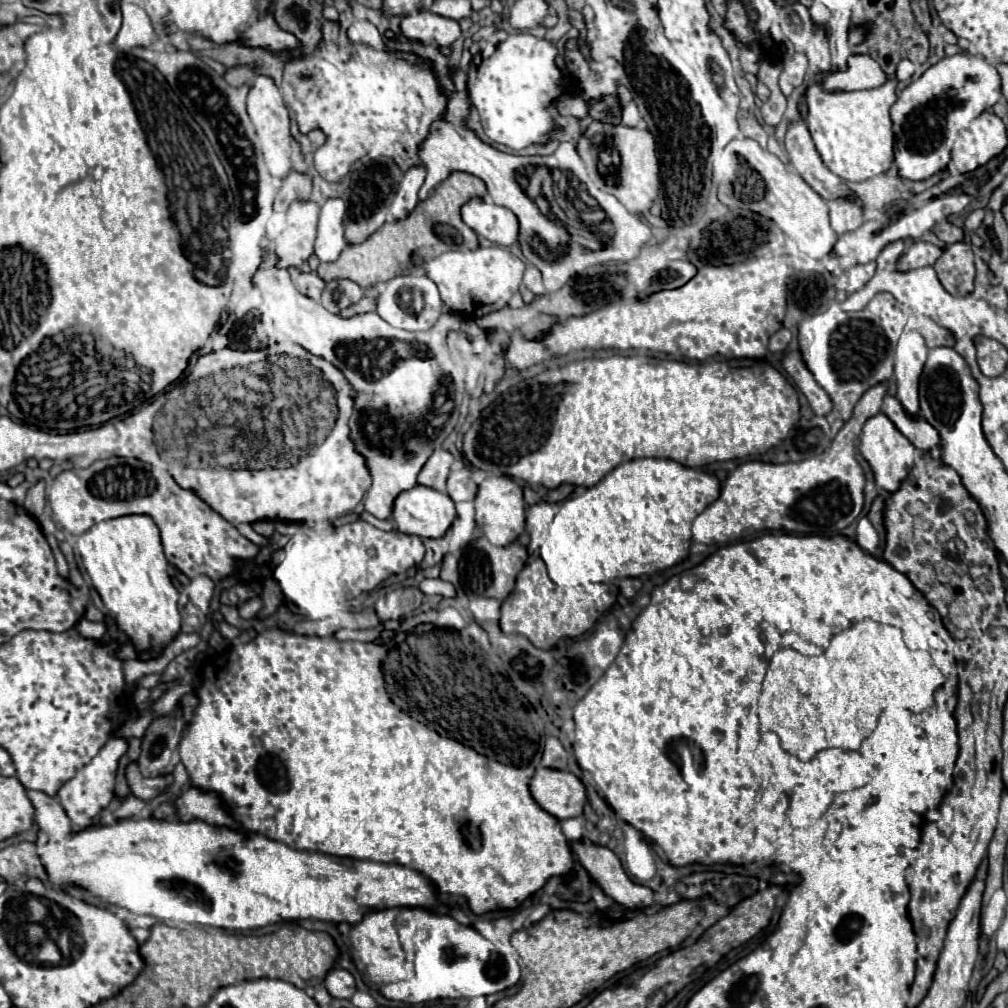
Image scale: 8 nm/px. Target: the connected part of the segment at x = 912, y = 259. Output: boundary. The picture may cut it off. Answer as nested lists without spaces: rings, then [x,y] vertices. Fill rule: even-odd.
[[[914,242],[910,246],[910,250],[902,254],[898,268],[900,270],[912,270],[912,268],[920,268],[920,266],[926,266],[926,264],[932,266],[938,260],[940,252],[942,250],[934,244],[930,244],[930,242]],[[902,264],[906,264],[906,266],[902,266]]]

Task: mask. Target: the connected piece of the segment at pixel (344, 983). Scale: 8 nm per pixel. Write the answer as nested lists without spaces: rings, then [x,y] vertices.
[[[333,967],[326,974],[324,986],[334,998],[352,998],[352,994],[356,992],[354,976],[348,970],[339,967]]]

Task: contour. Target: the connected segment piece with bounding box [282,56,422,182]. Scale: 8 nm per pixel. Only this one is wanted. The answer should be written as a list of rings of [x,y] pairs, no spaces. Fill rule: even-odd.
[[[300,56],[298,60],[288,60],[284,66],[282,92],[288,106],[294,110],[300,124],[300,132],[310,132],[312,128],[322,128],[328,136],[326,144],[314,154],[314,164],[320,176],[328,182],[342,180],[352,162],[356,162],[366,150],[366,132],[378,124],[400,130],[416,130],[418,118],[422,114],[422,100],[394,76],[388,68],[360,66],[350,60],[346,66],[348,74],[340,74],[332,64],[314,58]]]

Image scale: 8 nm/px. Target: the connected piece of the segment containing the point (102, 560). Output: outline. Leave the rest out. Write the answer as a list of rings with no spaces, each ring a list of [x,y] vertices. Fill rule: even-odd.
[[[146,514],[104,520],[80,534],[76,544],[78,550],[74,547],[75,560],[80,569],[86,572],[82,575],[92,578],[88,597],[90,602],[94,600],[95,605],[95,600],[101,599],[101,610],[108,608],[102,611],[104,621],[108,620],[108,623],[111,619],[109,614],[116,614],[118,626],[132,638],[144,660],[158,656],[162,646],[166,646],[180,632],[180,610],[178,590],[168,576],[168,560],[164,556],[160,532],[154,520],[150,520]]]

